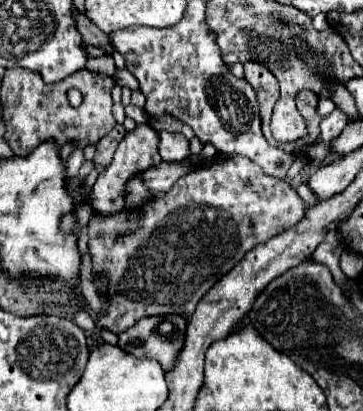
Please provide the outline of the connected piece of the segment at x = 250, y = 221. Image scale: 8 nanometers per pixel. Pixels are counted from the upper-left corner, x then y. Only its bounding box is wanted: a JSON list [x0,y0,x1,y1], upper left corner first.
[88,155,306,333]

